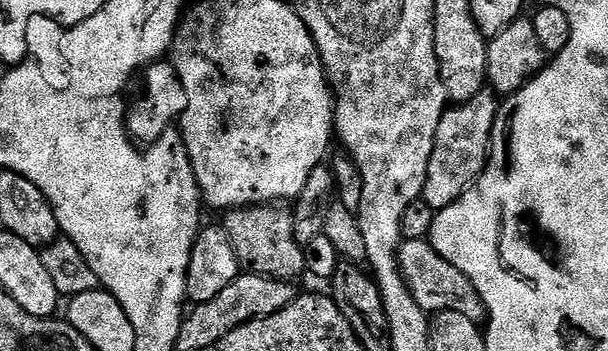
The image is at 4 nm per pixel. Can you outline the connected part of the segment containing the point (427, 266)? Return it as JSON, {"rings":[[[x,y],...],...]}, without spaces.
{"rings":[[[404,240],[399,247],[399,270],[405,279],[407,289],[417,299],[417,303],[428,315],[457,311],[457,315],[465,315],[465,319],[476,323],[482,322],[487,316],[487,309],[483,306],[481,295],[473,287],[473,283],[453,263],[441,259],[437,251],[431,246],[430,240]]]}

